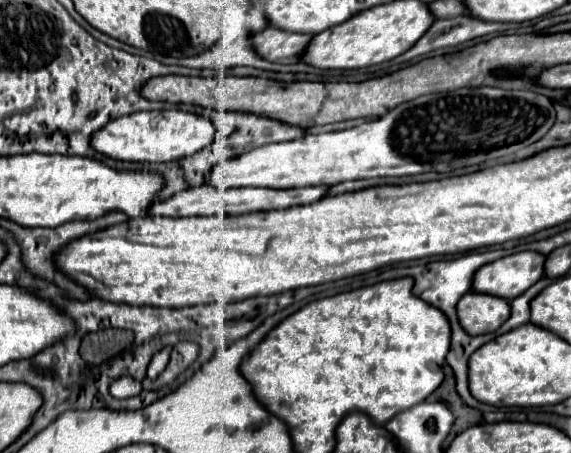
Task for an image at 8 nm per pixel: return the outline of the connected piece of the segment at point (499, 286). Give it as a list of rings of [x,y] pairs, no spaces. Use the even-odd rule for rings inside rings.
[[[517,252],[481,266],[471,290],[513,300],[543,276],[545,256],[539,252]]]

